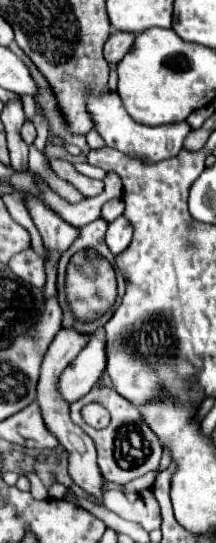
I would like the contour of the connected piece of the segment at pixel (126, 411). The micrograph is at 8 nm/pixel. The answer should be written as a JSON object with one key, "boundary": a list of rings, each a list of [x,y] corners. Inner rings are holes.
{"boundary":[[[95,386],[87,396],[83,396],[81,400],[77,400],[77,402],[71,404],[71,418],[97,444],[97,464],[99,464],[101,476],[107,482],[123,486],[123,484],[139,478],[139,476],[145,476],[147,472],[157,470],[159,460],[161,460],[161,444],[159,444],[157,436],[149,430],[149,426],[145,424],[145,420],[137,412],[137,408],[131,402],[127,402],[123,396],[119,396],[113,388]],[[89,402],[101,402],[109,410],[111,424],[107,428],[93,430],[89,424],[85,424],[85,420],[81,418],[81,408],[85,404],[89,404]]]}

